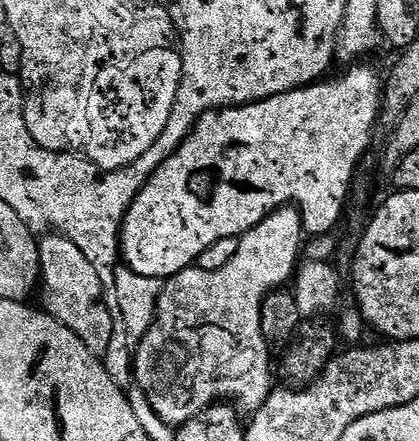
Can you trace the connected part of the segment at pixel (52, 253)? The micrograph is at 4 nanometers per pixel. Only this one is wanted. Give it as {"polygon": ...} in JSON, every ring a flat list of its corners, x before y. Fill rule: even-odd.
{"polygon":[[52,232,46,233,40,239,37,255,41,265,40,305,45,313,59,320,59,324,71,328,71,332,75,332,75,336,79,336,79,340,87,344,92,354,105,356,113,342,115,314,107,301,106,287,102,286,99,275,95,273,95,268,91,268,87,256,83,256,83,252,79,252,79,248,71,244,71,240]]}

